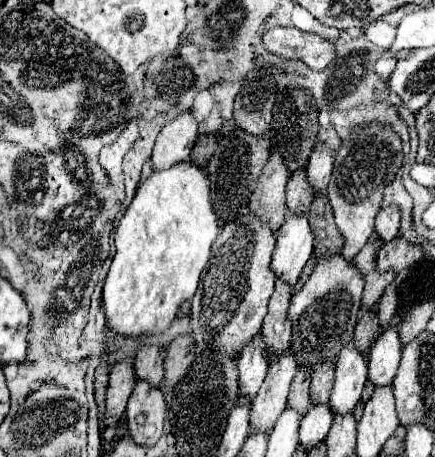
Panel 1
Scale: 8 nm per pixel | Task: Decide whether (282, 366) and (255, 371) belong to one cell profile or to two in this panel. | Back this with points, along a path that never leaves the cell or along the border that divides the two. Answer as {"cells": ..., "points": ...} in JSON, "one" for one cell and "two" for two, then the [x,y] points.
{"cells":"two","points":[[252,400],[255,400],[255,397],[257,396],[257,393],[259,392],[259,389],[261,388],[263,381],[265,380],[270,359]]}

